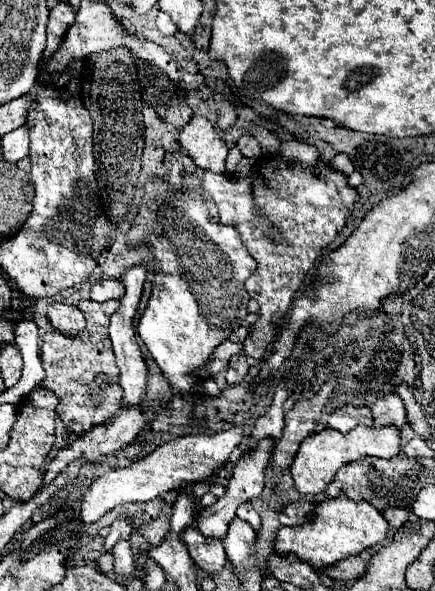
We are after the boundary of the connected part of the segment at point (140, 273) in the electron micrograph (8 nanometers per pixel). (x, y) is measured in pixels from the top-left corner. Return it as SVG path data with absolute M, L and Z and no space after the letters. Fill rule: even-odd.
M146 262L134 264L130 266L124 274L122 274L122 284L126 286L126 294L120 298L120 308L112 314L110 318L110 340L112 340L112 348L116 354L116 364L120 368L120 386L124 388L124 406L126 408L142 408L144 400L146 400L146 378L148 378L148 368L146 368L146 360L140 352L140 346L136 342L136 334L134 334L134 314L142 296L142 286L146 280Z

